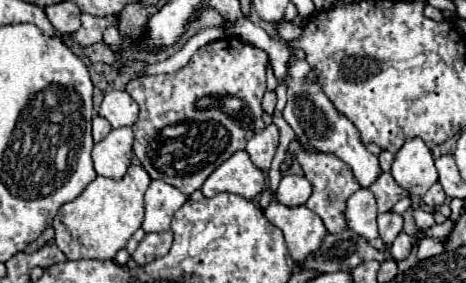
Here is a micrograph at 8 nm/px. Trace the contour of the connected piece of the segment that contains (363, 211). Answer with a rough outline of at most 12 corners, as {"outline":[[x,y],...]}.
{"outline":[[370,189],[346,199],[346,227],[386,251],[378,237],[378,205]]}

